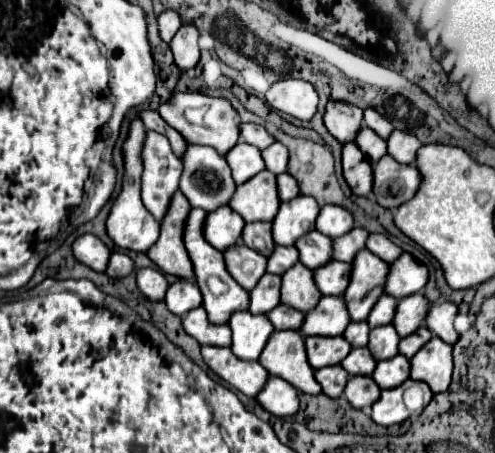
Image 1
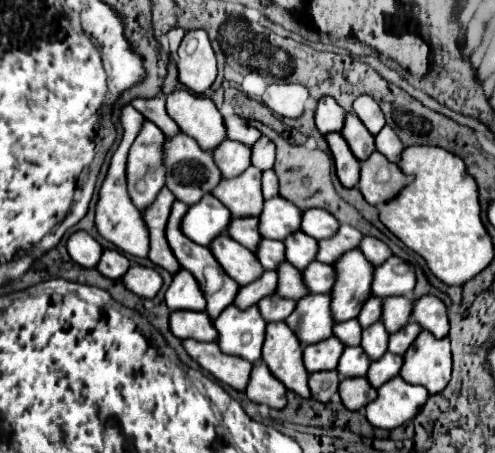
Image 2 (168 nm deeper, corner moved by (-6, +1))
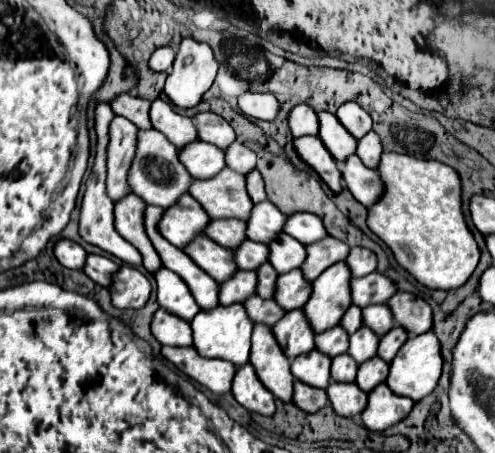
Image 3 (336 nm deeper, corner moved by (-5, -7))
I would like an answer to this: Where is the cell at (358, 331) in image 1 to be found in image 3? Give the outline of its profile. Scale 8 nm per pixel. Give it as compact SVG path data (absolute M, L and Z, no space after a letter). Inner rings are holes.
M341 326L329 328L327 332L317 334L315 346L317 346L317 350L325 352L331 358L339 356L339 354L345 354L349 350L349 334Z

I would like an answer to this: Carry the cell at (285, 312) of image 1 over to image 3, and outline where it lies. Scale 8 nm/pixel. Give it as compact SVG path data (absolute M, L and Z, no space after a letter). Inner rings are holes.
M251 296L251 300L245 300L243 306L247 308L247 314L253 322L265 324L269 328L273 328L285 316L285 310L275 300L261 300L259 296Z

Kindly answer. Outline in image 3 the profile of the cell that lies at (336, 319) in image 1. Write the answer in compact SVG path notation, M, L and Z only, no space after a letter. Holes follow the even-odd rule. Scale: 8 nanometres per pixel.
M301 308L289 310L279 324L275 324L273 334L281 344L287 358L297 358L315 348L315 332Z

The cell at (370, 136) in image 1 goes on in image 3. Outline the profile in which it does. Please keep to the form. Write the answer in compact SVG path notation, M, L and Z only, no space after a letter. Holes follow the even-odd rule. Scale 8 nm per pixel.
M319 112L319 138L327 146L327 150L335 156L337 162L347 160L355 154L357 138L353 138L347 128L339 122L339 118L331 112Z

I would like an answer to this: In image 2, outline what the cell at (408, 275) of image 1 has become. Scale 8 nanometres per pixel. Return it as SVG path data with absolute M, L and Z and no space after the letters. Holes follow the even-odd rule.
M390 256L384 264L374 268L372 276L372 296L410 296L410 292L416 286L416 276L414 270L400 260L398 256ZM384 292L396 292L396 294L384 294Z

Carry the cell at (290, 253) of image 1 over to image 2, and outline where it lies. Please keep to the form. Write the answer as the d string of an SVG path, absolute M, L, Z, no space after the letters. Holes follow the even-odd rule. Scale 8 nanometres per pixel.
M260 240L260 248L256 248L256 258L260 258L264 270L276 270L276 266L284 262L284 242Z

